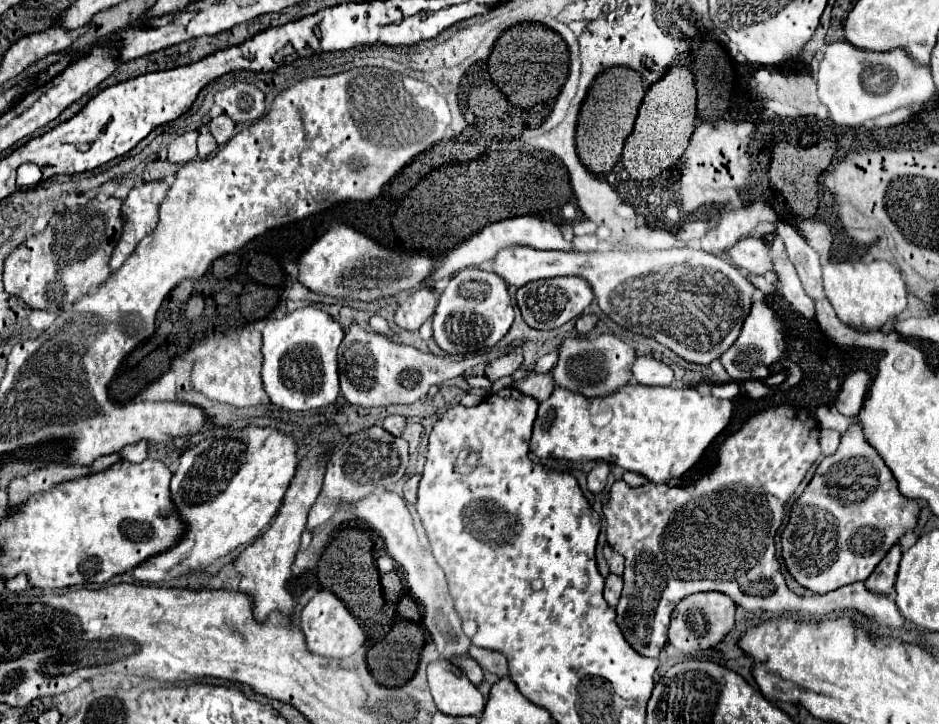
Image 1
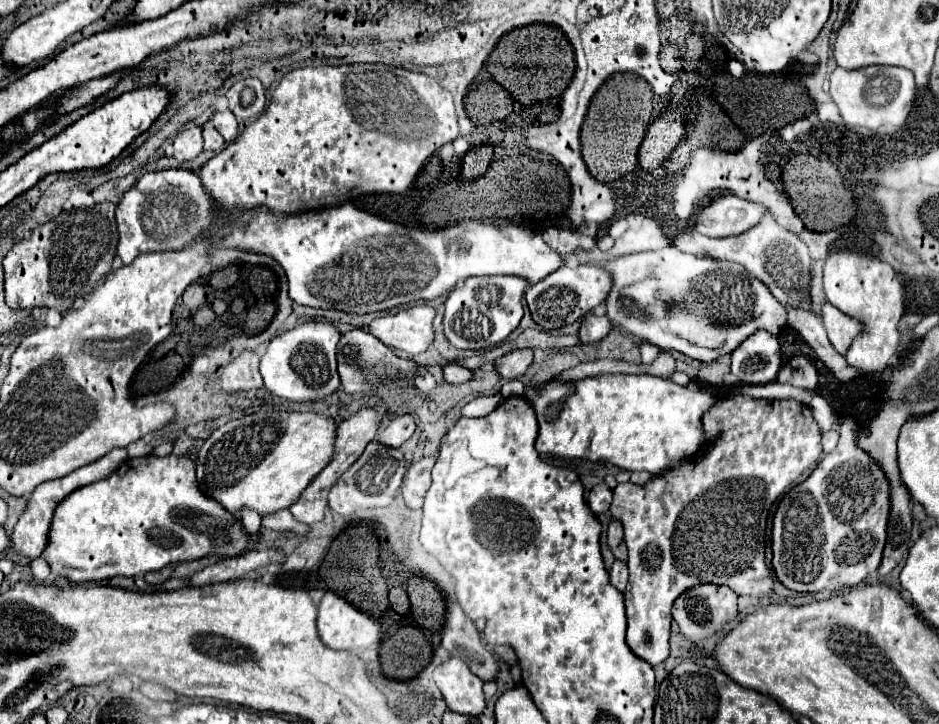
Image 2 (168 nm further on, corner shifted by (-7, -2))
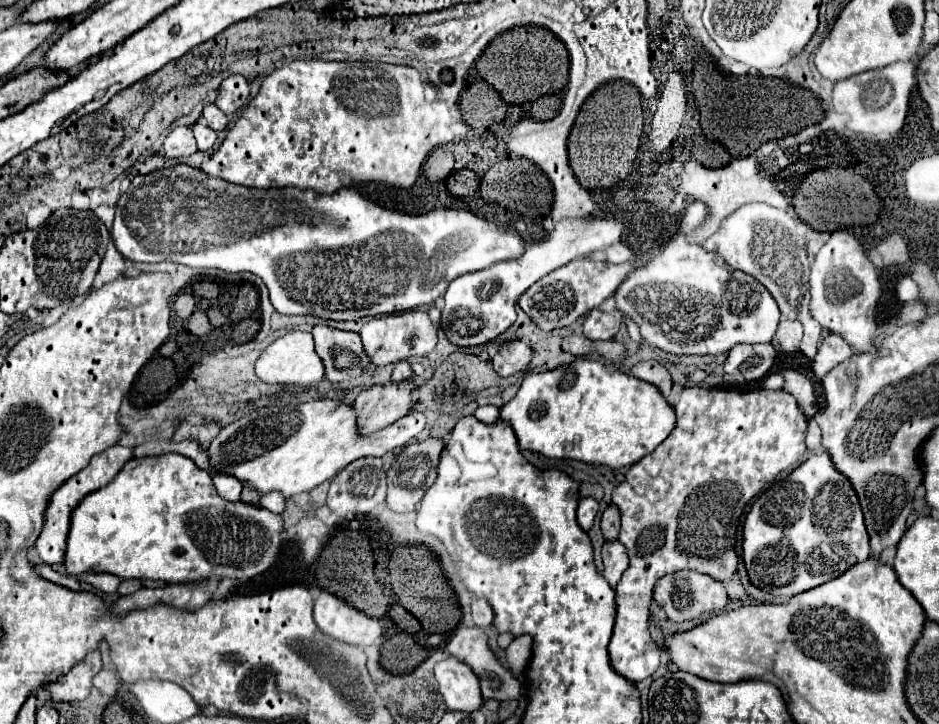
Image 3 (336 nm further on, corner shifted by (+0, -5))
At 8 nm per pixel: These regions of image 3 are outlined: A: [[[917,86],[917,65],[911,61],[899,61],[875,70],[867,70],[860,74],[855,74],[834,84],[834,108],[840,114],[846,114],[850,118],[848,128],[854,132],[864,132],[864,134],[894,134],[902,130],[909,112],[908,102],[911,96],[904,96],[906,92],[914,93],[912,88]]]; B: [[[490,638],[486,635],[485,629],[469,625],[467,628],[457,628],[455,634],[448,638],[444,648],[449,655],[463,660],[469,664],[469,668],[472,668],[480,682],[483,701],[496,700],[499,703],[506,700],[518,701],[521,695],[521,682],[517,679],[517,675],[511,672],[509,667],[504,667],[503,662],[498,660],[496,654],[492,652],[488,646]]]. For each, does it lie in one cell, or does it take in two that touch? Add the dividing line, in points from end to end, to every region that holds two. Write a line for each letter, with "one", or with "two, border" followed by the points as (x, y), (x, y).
A: one
B: one

